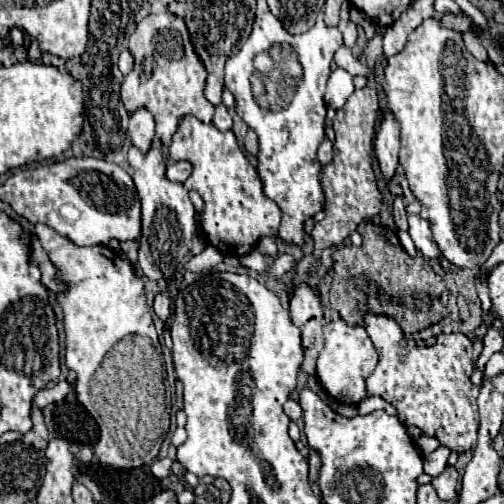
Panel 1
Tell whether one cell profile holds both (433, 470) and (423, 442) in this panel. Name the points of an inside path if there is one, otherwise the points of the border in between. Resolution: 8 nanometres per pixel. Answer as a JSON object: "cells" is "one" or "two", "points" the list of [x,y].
{"cells":"two","points":[[423,457],[431,454],[441,445]]}

